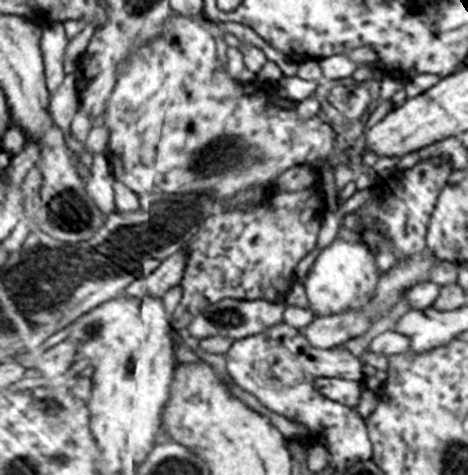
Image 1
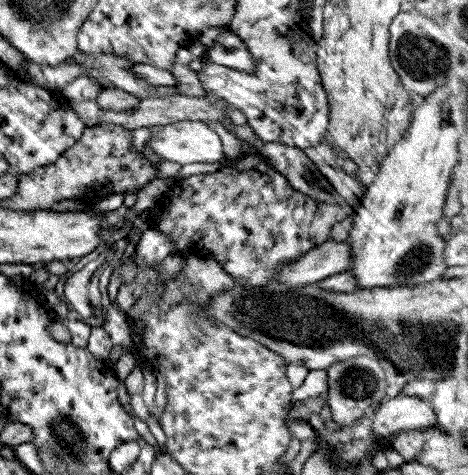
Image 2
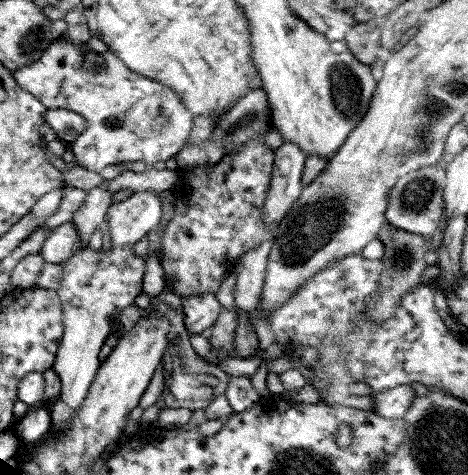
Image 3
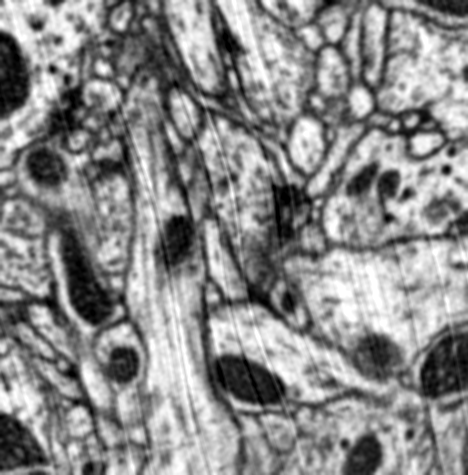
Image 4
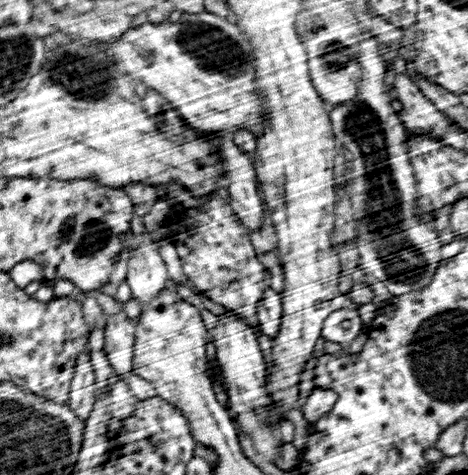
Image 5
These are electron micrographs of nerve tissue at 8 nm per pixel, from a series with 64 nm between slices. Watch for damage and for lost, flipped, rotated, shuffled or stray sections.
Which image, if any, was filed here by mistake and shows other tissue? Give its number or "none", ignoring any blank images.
none

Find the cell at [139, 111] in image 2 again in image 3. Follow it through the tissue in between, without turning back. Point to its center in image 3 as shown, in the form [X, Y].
[87, 218]

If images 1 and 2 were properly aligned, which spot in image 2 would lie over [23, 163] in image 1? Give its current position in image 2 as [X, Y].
[366, 444]

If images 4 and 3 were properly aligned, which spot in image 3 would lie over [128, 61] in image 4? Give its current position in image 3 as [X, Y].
[200, 384]

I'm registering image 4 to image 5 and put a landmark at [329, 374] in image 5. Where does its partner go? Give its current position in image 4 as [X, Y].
[112, 48]

